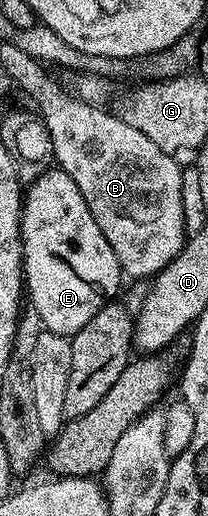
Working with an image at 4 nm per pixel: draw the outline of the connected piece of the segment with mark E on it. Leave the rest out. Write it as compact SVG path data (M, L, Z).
M49 168L26 187L25 197L21 202L21 233L23 236L23 273L25 275L25 294L31 297L30 309L37 312L46 329L54 334L76 334L108 300L114 299L119 290L121 271L119 261L109 248L109 240L97 228L97 220L93 220L93 212L89 212L89 204L85 204L85 196L81 196L81 188L73 184L73 180L64 170Z

